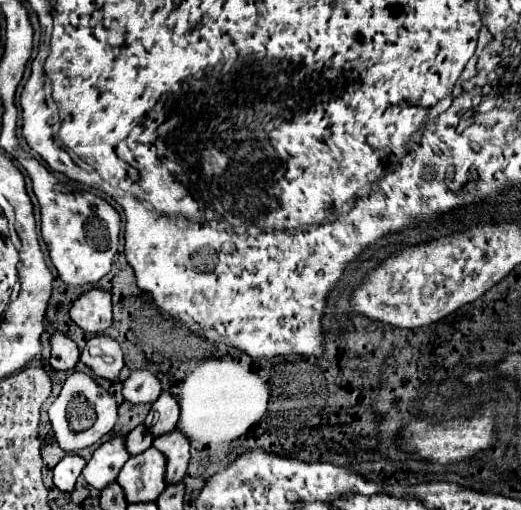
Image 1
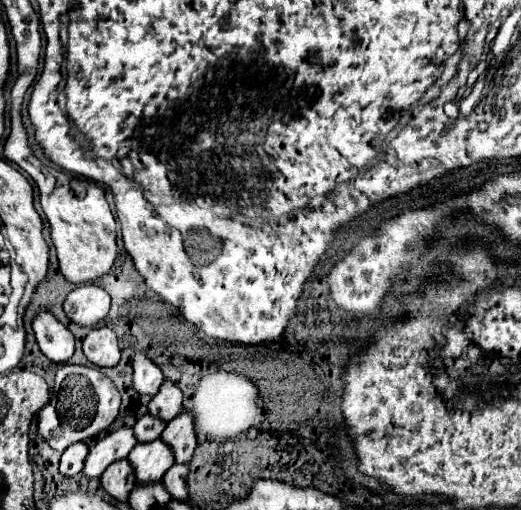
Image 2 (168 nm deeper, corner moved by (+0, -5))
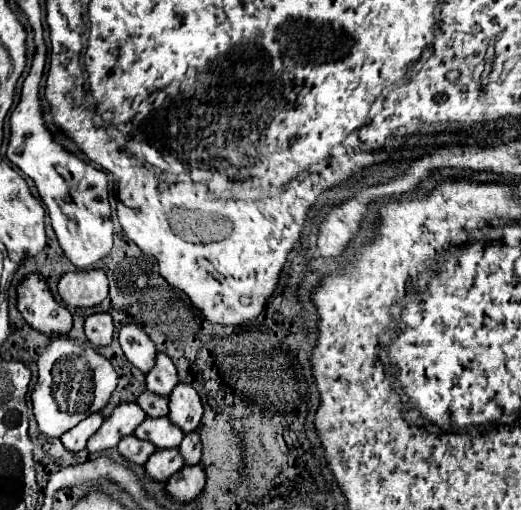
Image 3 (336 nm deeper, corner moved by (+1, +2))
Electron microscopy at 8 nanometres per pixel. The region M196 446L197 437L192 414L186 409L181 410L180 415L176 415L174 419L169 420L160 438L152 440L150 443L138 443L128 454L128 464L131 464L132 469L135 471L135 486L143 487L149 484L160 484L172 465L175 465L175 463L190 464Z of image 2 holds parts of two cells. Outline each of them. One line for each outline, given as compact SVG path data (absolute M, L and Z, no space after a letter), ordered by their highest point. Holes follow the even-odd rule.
M181 410L180 415L169 420L160 435L160 440L172 450L175 463L190 464L197 446L195 422L191 412Z
M160 438L150 443L138 443L127 458L135 471L135 486L160 484L172 465L175 465L172 450Z

